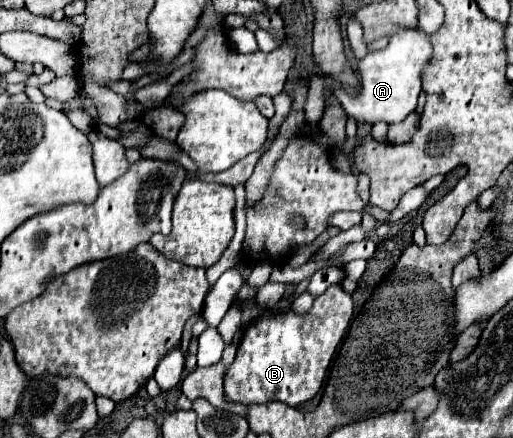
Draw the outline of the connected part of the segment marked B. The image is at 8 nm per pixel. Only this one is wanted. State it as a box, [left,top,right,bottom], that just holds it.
[225,285,353,407]

